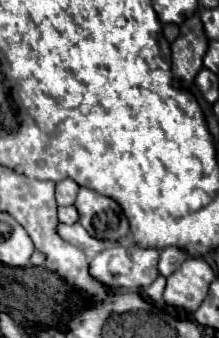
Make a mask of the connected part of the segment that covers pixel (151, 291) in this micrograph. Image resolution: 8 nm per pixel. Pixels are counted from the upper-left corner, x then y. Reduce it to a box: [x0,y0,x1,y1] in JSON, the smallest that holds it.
[147,276,165,304]

